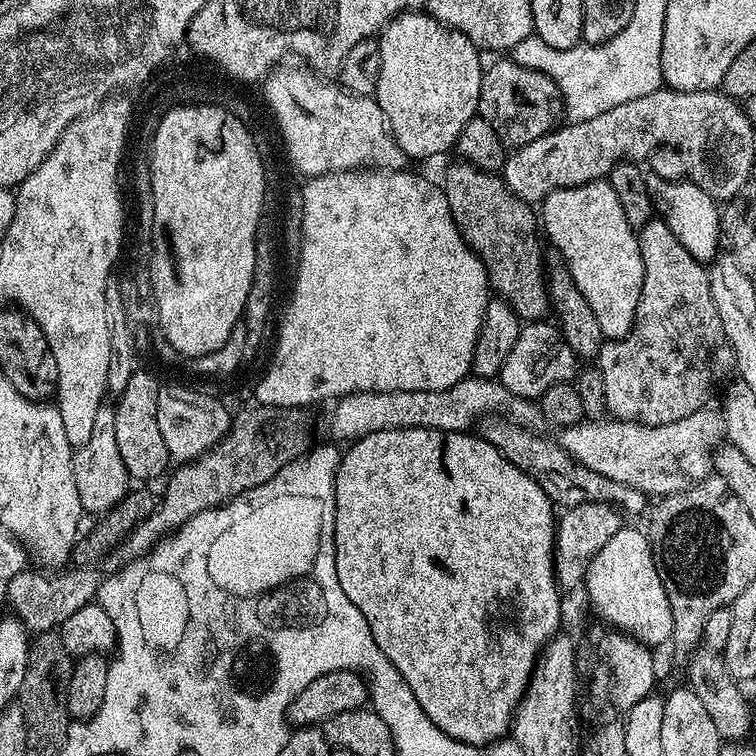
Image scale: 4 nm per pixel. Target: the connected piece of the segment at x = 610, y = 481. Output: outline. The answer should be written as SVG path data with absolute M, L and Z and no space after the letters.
M504 414L485 416L478 424L478 435L495 446L511 464L518 466L518 470L534 478L534 482L538 482L538 486L542 486L542 490L552 499L553 505L566 509L582 506L584 502L602 502L619 506L625 513L643 510L646 497L642 490L622 486L622 482L614 482L614 478L606 478L606 474L598 474L582 466L555 439L547 440L532 431L536 430L518 424Z

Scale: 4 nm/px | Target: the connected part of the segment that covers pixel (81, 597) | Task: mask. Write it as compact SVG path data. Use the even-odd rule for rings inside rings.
M75 566L65 567L63 570L36 570L40 572L32 572L26 570L22 574L14 574L14 578L10 578L6 582L8 588L8 604L11 615L19 618L24 623L29 633L39 634L41 632L51 632L59 629L62 622L66 622L66 618L70 618L70 614L74 614L74 610L82 610L82 606L93 603L96 600L96 591L100 588L102 581L102 573L99 567L78 568Z

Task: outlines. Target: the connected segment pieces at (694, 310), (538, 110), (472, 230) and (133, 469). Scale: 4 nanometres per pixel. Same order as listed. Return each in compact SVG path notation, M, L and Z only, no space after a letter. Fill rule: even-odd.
M649 220L639 229L638 239L644 277L636 317L632 329L622 338L605 339L600 348L598 367L606 382L606 406L615 419L635 424L669 424L705 407L716 387L718 392L733 375L736 359L722 330L722 318L718 318L714 294L710 294L709 269L692 257L690 250L686 250L678 238L674 238L674 230L670 230L664 220Z
M496 58L493 60L496 61L484 68L484 77L478 94L476 111L483 120L490 122L490 126L494 126L494 134L498 134L498 138L502 138L505 149L515 150L526 146L556 128L558 124L556 119L561 119L562 116L562 101L555 82L546 74L522 66L518 61L511 58Z
M455 163L445 170L444 180L442 179L442 187L446 194L446 202L450 206L453 224L484 264L491 291L499 299L507 302L516 311L521 321L543 321L547 317L544 315L549 315L550 312L546 283L546 256L543 251L540 253L542 236L538 231L538 216L533 205L527 204L525 200L513 194L499 175L484 172L472 164Z
M136 370L114 404L114 435L118 438L122 462L126 462L126 470L133 481L156 480L169 471L170 457L166 442L162 439L162 430L158 430L158 390L161 386L160 382L147 377L146 370Z

